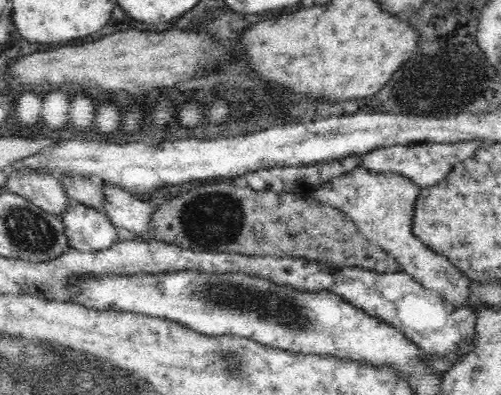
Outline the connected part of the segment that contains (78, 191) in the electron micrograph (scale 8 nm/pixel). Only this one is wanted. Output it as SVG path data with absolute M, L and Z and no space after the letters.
M71 176L71 178L62 178L61 184L70 201L97 211L104 211L105 191L101 182Z

